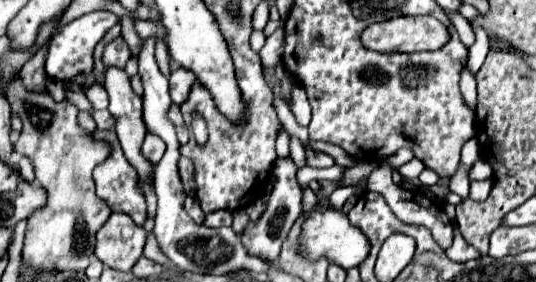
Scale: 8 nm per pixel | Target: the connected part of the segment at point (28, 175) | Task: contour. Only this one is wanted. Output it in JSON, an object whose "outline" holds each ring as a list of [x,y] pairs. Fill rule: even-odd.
{"outline":[[[20,158],[18,162],[18,172],[20,172],[20,178],[26,180],[26,182],[34,182],[34,168],[32,168],[32,162],[28,158]]]}

